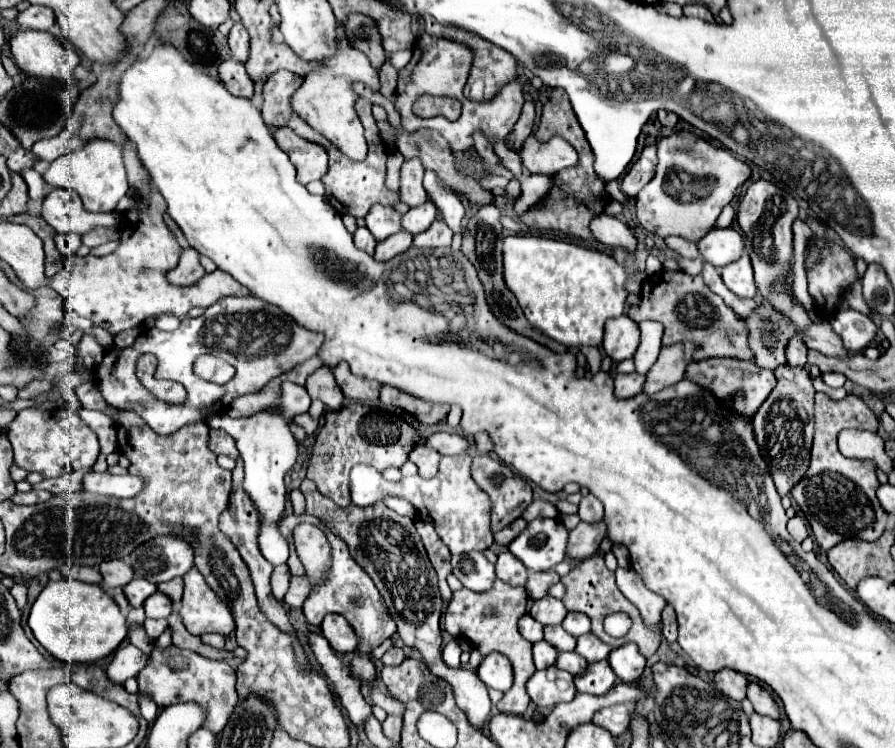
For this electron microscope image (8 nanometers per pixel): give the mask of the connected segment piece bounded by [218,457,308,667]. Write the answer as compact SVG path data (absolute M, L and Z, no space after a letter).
M241 457L236 459L236 465L234 469L232 469L232 473L234 473L234 485L232 485L232 495L230 495L230 503L228 503L228 509L220 515L220 523L218 523L218 527L220 527L220 531L236 545L236 549L240 551L240 555L242 555L242 559L246 561L246 565L248 565L248 569L250 569L250 575L252 575L252 581L254 581L254 589L256 589L256 597L258 597L258 607L260 607L260 611L280 629L280 631L284 631L284 633L288 633L292 639L294 639L294 653L296 653L296 661L304 667L304 665L308 665L308 657L306 657L306 653L304 653L304 649L302 649L302 645L300 645L300 641L298 641L298 637L296 637L296 631L294 631L294 627L290 625L290 621L288 621L288 615L286 615L286 609L274 599L274 595L272 595L272 591L270 591L270 575L272 575L272 565L262 557L262 553L260 553L260 547L258 547L258 533L260 533L260 515L258 515L258 509L256 509L256 505L254 505L254 501L250 499L250 495L244 491L244 487L242 487L242 481L244 481L244 464Z

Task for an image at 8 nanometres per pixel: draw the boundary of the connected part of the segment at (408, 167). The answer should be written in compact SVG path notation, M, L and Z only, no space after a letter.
M418 157L404 161L402 179L400 179L400 201L402 203L414 207L414 205L422 205L428 199L426 189L422 187L422 175L424 175L424 167Z

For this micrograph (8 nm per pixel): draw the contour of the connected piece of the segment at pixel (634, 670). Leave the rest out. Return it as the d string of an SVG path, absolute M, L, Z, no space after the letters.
M628 643L624 647L614 649L608 655L608 663L612 667L612 671L616 673L616 677L624 683L634 683L640 679L644 667L646 667L646 659L638 653L636 645Z

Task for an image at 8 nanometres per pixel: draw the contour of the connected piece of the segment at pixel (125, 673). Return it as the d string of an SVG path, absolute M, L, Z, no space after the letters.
M124 643L122 647L116 649L116 653L106 669L108 679L112 683L124 683L126 679L136 677L144 669L146 661L148 661L148 657L138 647L134 647L132 643Z

